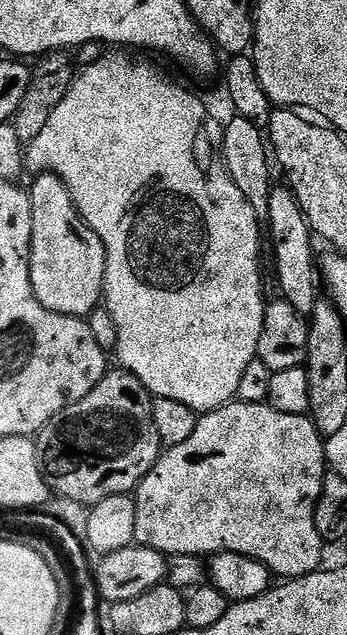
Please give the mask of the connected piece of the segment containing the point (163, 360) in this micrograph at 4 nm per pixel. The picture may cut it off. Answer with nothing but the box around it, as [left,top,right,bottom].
[25,56,268,414]

